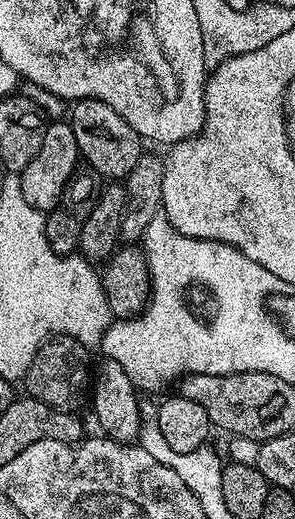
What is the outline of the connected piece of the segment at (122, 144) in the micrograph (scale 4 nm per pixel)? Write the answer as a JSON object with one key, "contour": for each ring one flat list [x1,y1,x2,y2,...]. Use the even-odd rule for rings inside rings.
{"contour":[[78,99,72,104,67,121,75,133,80,158,84,162,86,159,99,174,106,175,109,181,121,181,135,169,135,161,143,154,143,140,111,105,98,99]]}

